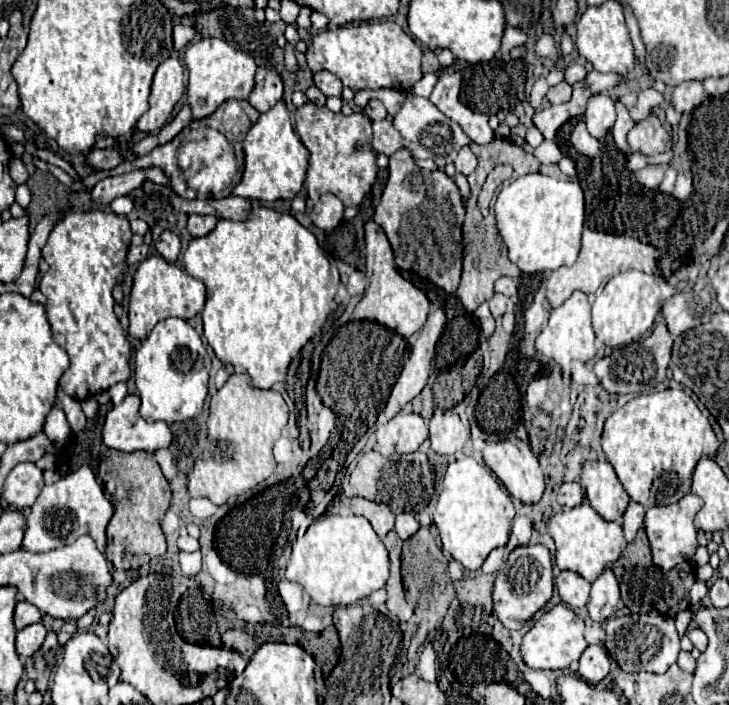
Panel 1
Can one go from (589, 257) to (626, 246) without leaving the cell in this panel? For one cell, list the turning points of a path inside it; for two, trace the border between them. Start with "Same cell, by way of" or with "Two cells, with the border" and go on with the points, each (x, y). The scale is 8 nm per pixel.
Same cell, by way of (592, 261)

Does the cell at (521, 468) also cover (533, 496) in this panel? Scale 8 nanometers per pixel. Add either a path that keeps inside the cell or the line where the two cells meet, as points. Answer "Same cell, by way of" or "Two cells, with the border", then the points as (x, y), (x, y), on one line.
Same cell, by way of (522, 484)

